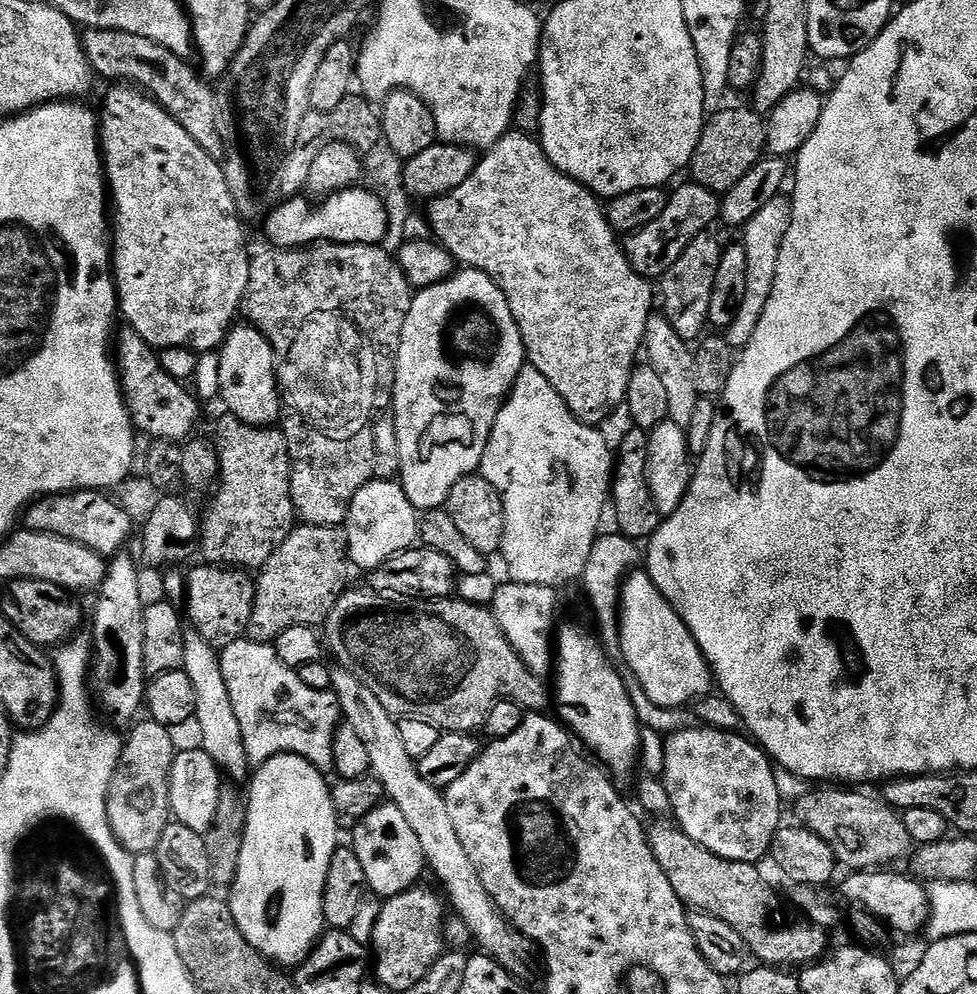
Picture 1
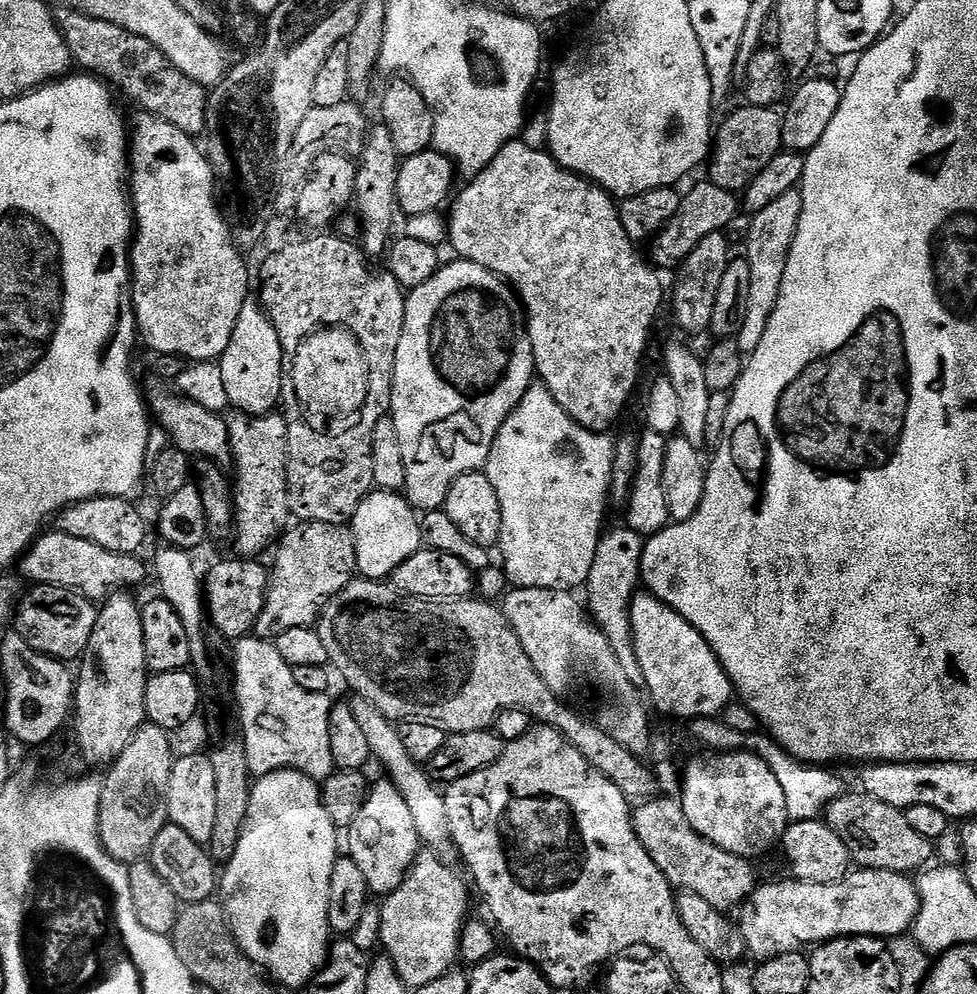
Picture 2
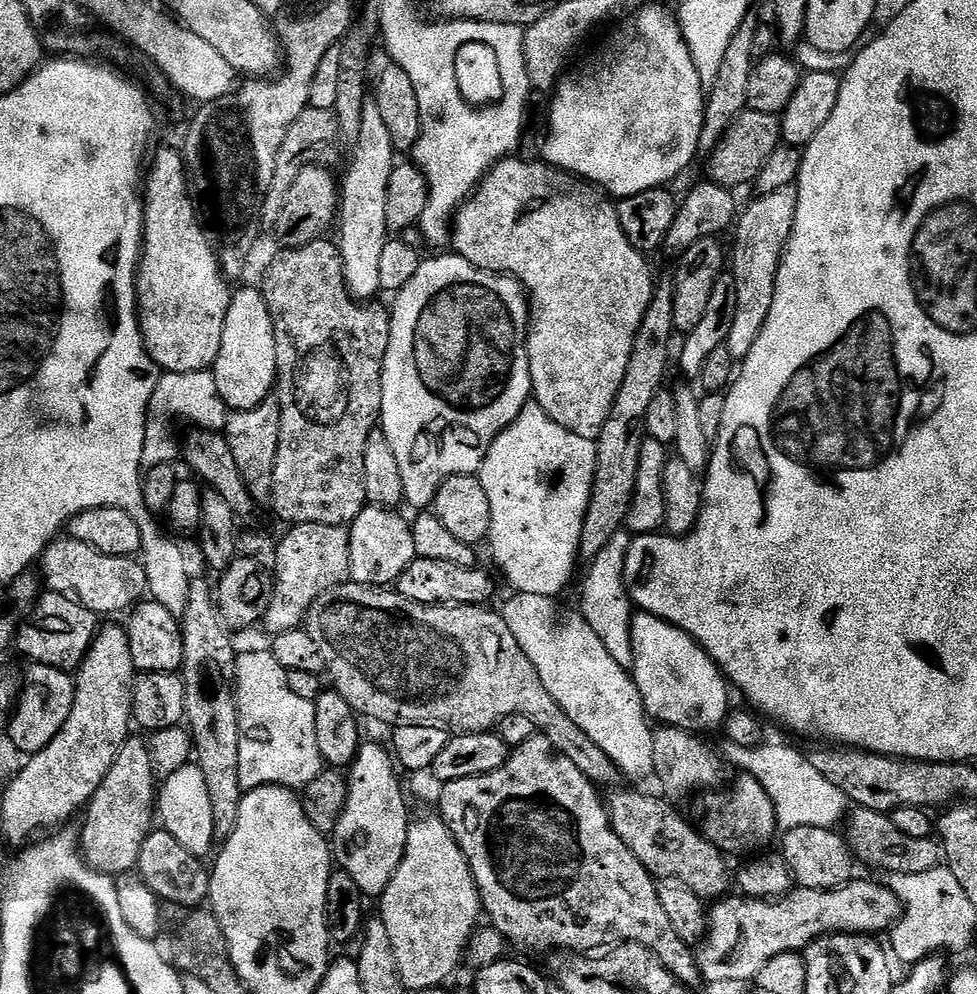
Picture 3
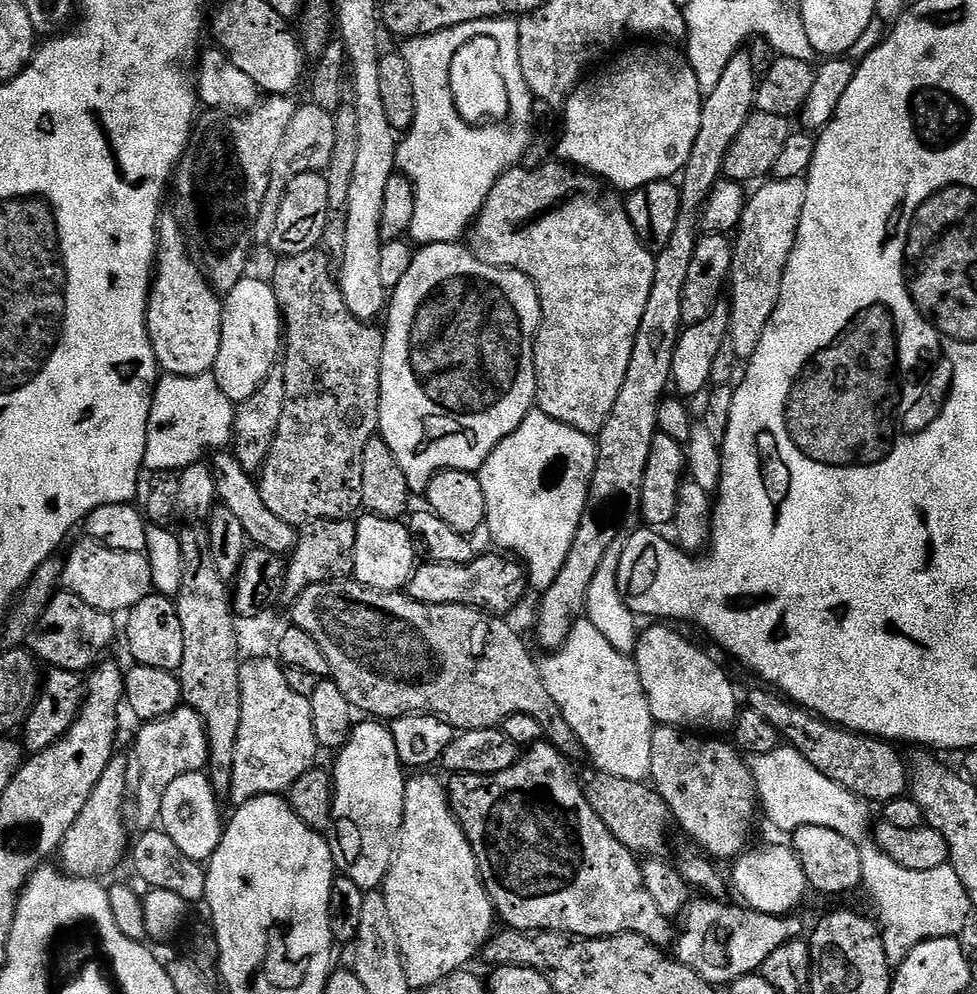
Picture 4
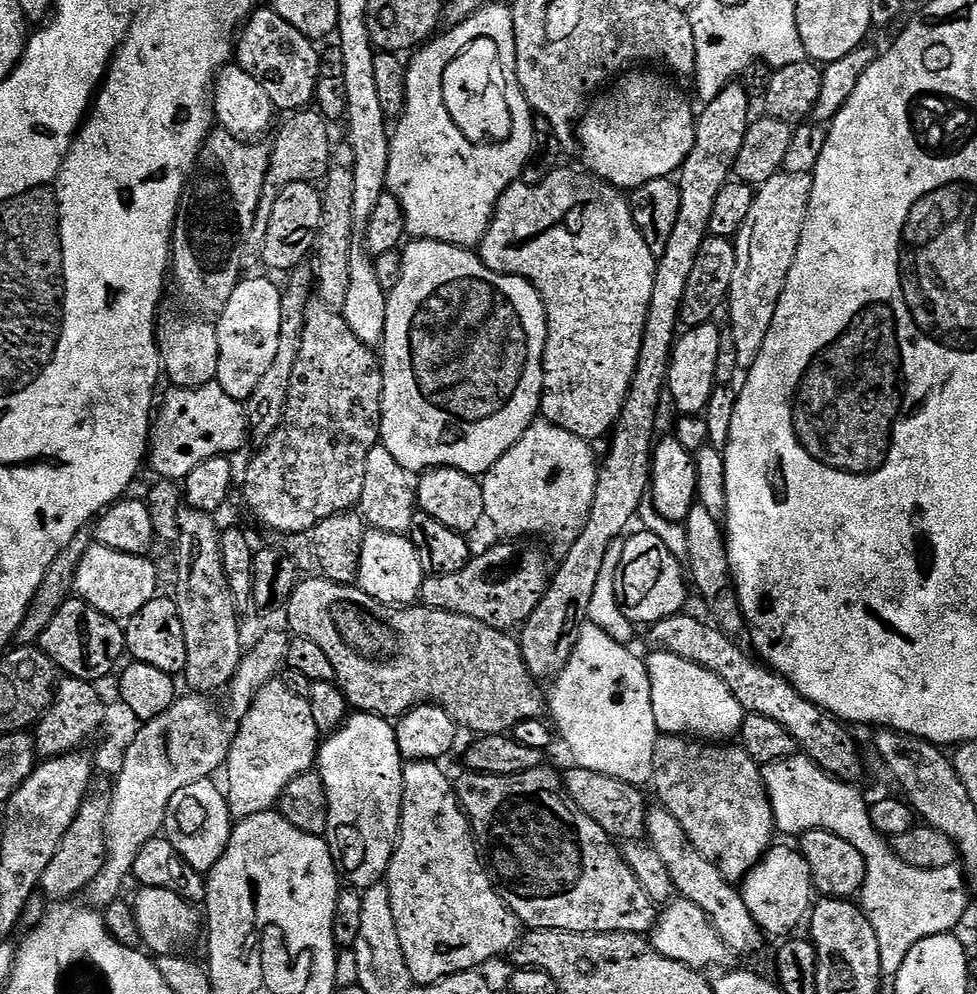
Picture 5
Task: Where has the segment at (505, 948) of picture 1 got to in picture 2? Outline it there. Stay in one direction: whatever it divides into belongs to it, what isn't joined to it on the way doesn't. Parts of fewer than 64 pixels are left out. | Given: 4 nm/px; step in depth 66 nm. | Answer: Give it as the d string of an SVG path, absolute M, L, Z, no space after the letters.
M359 698L351 701L354 718L366 737L371 752L371 759L377 760L388 771L387 779L398 790L410 810L410 818L414 820L414 830L420 835L421 845L440 848L451 841L450 822L446 822L446 806L441 789L434 783L431 775L424 772L421 765L406 751L406 746L400 737L400 728L393 721L387 720L374 706Z

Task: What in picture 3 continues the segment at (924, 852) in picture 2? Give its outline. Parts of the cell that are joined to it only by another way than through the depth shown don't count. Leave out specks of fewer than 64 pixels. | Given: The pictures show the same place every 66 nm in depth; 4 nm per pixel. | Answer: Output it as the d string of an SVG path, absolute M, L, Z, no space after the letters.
M856 808L847 817L847 824L848 832L846 831L846 839L849 848L852 849L853 857L859 863L861 860L864 864L873 864L876 868L885 868L885 873L901 872L904 875L922 874L923 871L930 871L941 867L942 861L945 859L944 849L939 839L933 838L932 836L914 838L913 836L902 834L900 827L892 821L891 815L878 812L874 808Z

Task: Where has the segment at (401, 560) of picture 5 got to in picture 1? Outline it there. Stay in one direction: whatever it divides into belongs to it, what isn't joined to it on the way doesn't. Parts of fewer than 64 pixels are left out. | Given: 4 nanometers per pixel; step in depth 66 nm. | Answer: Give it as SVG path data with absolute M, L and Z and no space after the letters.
M374 478L367 483L351 500L343 525L353 567L371 572L392 556L413 547L419 539L419 517L399 481Z

